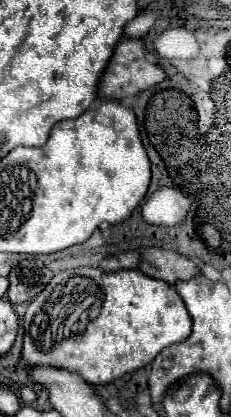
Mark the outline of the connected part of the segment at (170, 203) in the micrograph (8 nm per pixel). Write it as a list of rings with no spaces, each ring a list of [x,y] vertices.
[[[160,187],[142,207],[142,217],[152,225],[178,225],[190,209],[190,199],[184,197],[178,189]]]

